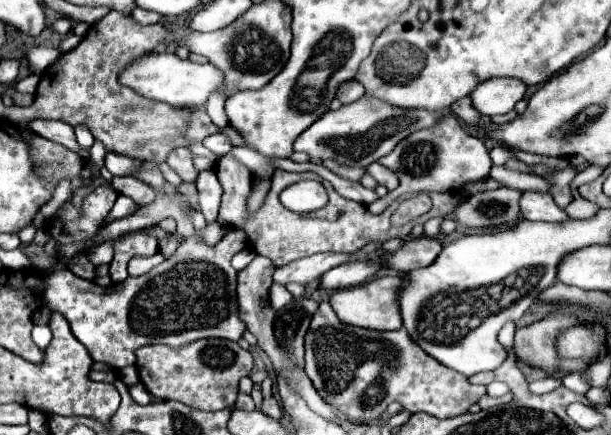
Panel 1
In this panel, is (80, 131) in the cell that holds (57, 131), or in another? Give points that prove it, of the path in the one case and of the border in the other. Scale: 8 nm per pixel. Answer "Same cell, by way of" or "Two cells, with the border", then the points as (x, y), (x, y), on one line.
Two cells, with the border (74, 127), (74, 133), (77, 142), (79, 143), (79, 146), (83, 150), (89, 151)

